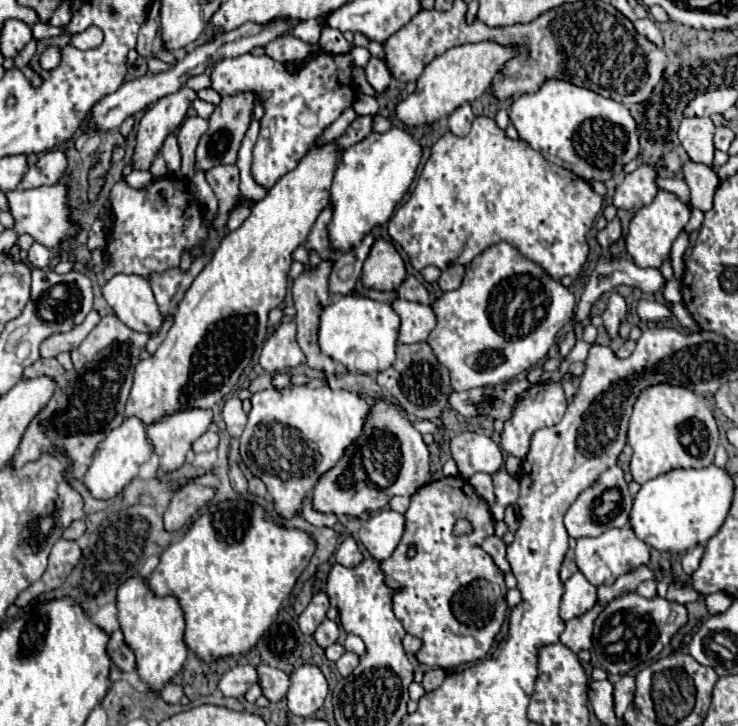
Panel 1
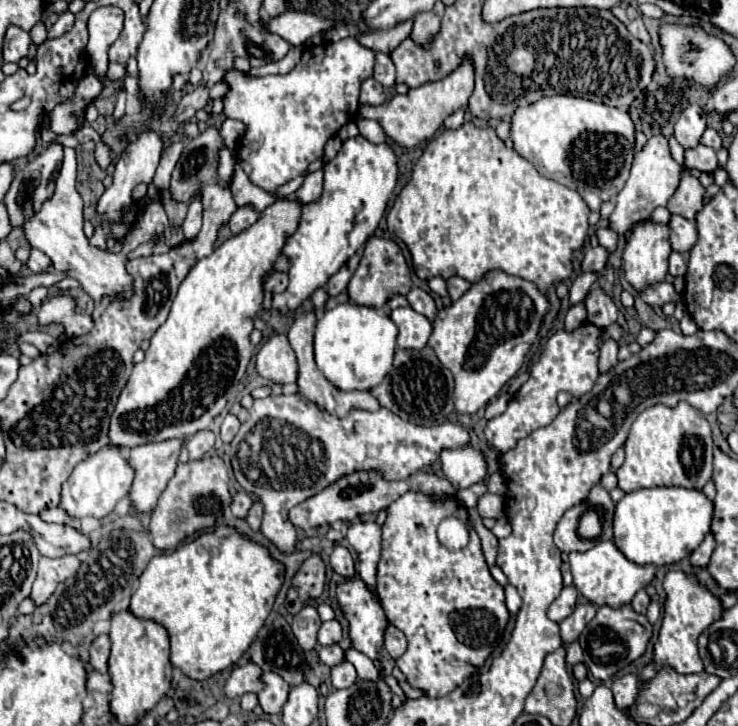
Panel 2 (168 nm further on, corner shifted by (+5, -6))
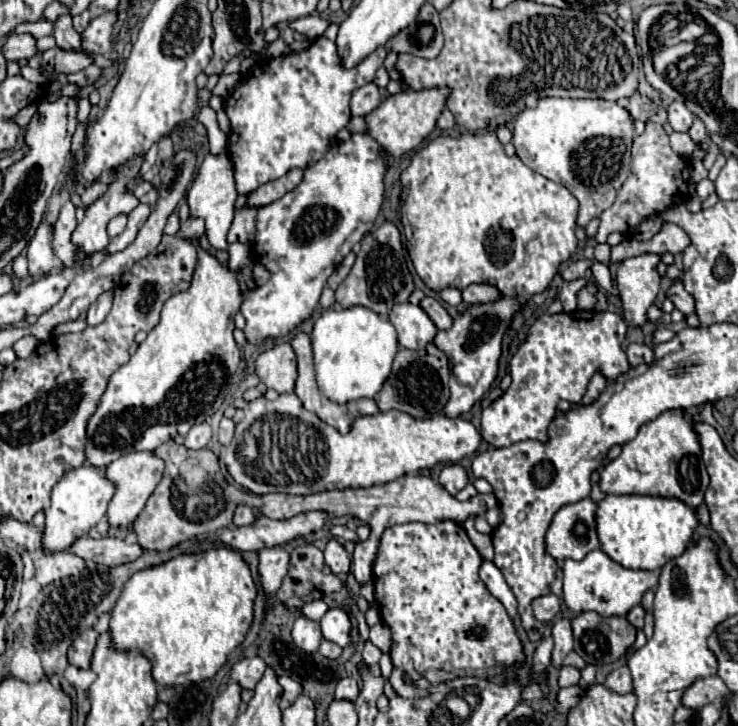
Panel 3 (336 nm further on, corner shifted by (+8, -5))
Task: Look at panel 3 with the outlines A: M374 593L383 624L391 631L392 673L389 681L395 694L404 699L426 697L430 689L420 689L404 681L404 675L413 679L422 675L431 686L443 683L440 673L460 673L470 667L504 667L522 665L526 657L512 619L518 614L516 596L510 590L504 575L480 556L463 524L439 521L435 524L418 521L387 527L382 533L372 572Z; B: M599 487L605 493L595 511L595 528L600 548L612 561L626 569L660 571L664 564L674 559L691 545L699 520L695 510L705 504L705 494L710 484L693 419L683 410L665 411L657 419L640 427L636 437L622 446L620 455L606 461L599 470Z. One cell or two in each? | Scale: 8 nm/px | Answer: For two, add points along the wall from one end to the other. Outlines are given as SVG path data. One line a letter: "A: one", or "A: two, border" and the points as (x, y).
A: two, border (483, 560), (478, 568), (479, 578), (487, 590), (503, 606), (511, 620)
B: two, border (605, 495), (645, 494), (677, 498), (694, 510)

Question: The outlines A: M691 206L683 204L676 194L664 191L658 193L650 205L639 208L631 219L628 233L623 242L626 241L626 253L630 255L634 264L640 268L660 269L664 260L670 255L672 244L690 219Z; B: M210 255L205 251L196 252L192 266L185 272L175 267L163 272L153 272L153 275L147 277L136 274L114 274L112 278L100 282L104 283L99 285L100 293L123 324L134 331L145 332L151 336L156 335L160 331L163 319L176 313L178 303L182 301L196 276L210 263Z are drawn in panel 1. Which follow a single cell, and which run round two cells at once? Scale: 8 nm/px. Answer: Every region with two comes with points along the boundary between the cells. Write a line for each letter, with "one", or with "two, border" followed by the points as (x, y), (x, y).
A: one
B: two, border (147, 277), (146, 279), (162, 319)

